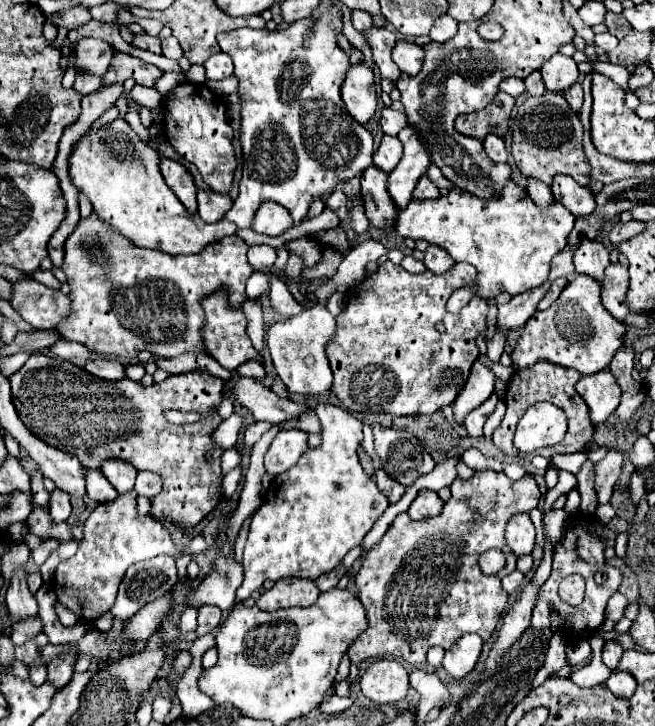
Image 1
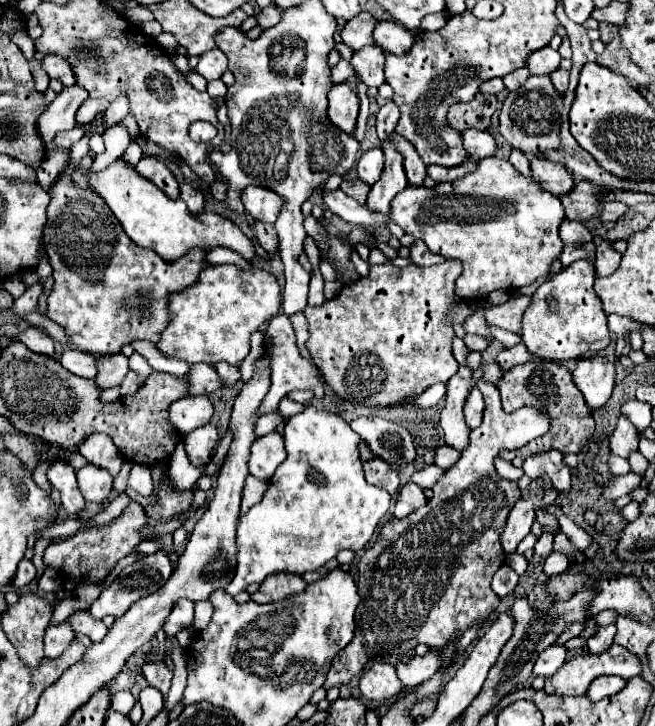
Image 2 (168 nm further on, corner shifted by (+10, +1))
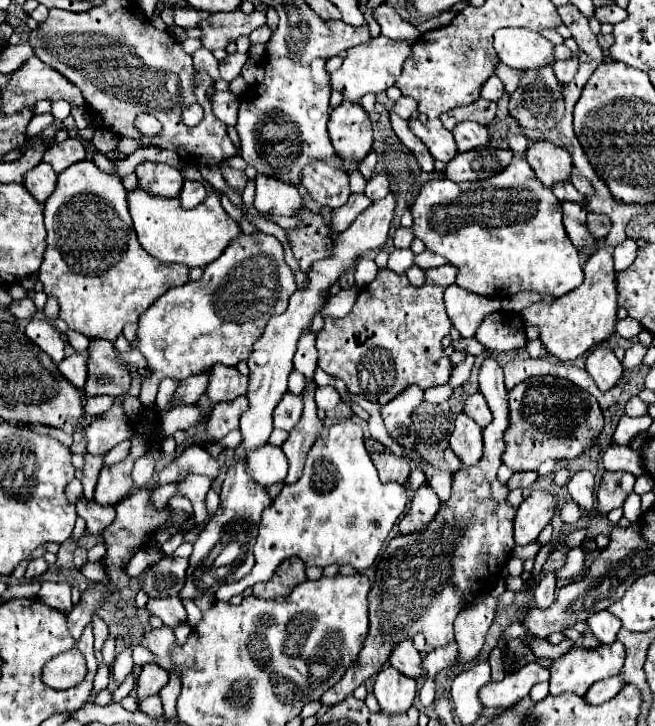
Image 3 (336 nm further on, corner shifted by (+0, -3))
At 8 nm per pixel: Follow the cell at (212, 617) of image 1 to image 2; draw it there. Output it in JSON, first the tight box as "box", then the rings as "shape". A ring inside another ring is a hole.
{"box":[163,600,195,636],"shape":[[[177,600],[177,604],[173,606],[173,610],[163,626],[167,636],[175,636],[177,632],[181,632],[183,628],[189,628],[193,624],[193,606],[195,604],[189,600]]]}

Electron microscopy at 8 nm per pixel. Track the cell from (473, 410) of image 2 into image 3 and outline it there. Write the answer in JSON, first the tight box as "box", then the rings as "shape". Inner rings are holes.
{"box":[463,392,491,428],"shape":[[[475,392],[475,394],[471,394],[471,396],[467,398],[463,412],[465,412],[471,420],[475,420],[481,428],[485,428],[485,426],[491,422],[491,410],[489,410],[483,394],[479,394],[479,392]]]}

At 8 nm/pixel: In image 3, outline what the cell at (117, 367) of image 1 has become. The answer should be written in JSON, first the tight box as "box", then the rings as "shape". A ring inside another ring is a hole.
{"box":[57,354,87,388],"shape":[[[73,354],[69,358],[63,358],[57,364],[59,372],[77,388],[83,388],[83,382],[87,380],[87,356],[85,354]]]}

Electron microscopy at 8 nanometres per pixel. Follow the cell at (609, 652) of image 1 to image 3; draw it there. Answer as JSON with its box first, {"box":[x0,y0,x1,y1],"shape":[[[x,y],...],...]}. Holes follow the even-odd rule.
{"box":[587,610,621,644],"shape":[[[601,610],[601,612],[595,612],[587,620],[587,626],[599,638],[601,644],[611,644],[611,642],[615,642],[615,636],[621,628],[621,622],[609,610]]]}

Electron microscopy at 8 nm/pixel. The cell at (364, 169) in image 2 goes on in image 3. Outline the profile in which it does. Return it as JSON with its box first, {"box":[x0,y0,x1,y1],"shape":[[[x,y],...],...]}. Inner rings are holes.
{"box":[363,174,389,202],"shape":[[[377,174],[373,176],[367,186],[365,186],[365,192],[363,192],[367,198],[371,198],[373,202],[385,198],[389,194],[389,180],[387,180],[387,174]]]}

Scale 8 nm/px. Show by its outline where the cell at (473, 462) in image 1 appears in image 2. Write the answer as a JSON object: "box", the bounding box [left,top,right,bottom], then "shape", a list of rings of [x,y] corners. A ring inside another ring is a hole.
{"box":[435,444,461,470],"shape":[[[444,444],[435,452],[435,464],[446,470],[461,458],[461,452],[455,448]]]}

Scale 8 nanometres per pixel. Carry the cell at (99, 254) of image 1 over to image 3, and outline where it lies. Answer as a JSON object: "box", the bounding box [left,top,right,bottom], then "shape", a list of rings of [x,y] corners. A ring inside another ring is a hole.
{"box":[39,160,189,342],"shape":[[[83,160],[83,162],[77,162],[75,166],[69,166],[65,172],[59,174],[59,182],[57,182],[57,188],[55,192],[47,198],[45,202],[45,228],[47,228],[47,250],[45,250],[45,256],[43,256],[43,264],[39,268],[39,280],[43,282],[43,292],[47,296],[55,296],[61,310],[59,310],[59,318],[67,322],[67,326],[71,330],[77,330],[81,334],[85,334],[87,338],[105,338],[109,342],[115,342],[115,338],[121,334],[123,326],[129,324],[129,322],[137,322],[139,320],[139,314],[143,314],[165,290],[173,288],[173,286],[183,286],[189,282],[189,268],[187,266],[181,266],[181,264],[165,264],[165,262],[159,262],[155,260],[151,254],[147,254],[143,250],[143,246],[139,244],[137,240],[137,234],[133,230],[133,222],[131,222],[131,216],[129,216],[129,208],[127,208],[127,190],[123,188],[121,180],[117,176],[111,176],[103,170],[99,170],[93,162],[89,160]]]}

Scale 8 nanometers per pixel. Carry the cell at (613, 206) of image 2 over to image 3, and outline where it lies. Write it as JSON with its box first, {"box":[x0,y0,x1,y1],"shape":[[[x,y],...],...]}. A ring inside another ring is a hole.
{"box":[587,212,611,238],"shape":[[[593,212],[587,214],[587,230],[595,238],[605,238],[609,232],[609,226],[611,226],[611,220],[605,218],[603,214],[593,214]]]}

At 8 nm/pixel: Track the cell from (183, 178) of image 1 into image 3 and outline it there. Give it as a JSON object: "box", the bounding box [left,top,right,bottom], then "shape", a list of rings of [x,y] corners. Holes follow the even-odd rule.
{"box":[135,162,183,198],"shape":[[[141,162],[135,168],[135,174],[139,178],[139,188],[149,192],[149,194],[153,192],[155,196],[175,198],[183,186],[181,172],[173,166],[167,166],[167,164]]]}

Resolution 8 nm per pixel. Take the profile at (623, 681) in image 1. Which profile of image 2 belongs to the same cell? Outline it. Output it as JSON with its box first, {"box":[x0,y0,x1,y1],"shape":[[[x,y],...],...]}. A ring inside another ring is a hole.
{"box":[587,676,625,702],"shape":[[[601,676],[597,680],[593,680],[593,684],[587,690],[587,698],[591,698],[591,702],[599,702],[607,696],[613,696],[617,692],[621,692],[625,688],[625,680],[617,678],[617,676]]]}

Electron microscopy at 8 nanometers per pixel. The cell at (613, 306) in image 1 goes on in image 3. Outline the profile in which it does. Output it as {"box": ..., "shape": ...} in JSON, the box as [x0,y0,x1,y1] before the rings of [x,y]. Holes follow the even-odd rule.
{"box":[613,238,639,272],"shape":[[[631,238],[623,240],[619,246],[613,248],[613,258],[615,258],[615,270],[617,272],[621,272],[621,270],[625,270],[633,264],[633,260],[637,256],[637,248],[639,248],[637,242],[631,240]]]}

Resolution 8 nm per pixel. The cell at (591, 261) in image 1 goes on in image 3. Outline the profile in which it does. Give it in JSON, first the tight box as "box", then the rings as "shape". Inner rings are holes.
{"box":[561,202,595,252],"shape":[[[561,202],[561,210],[563,210],[563,226],[565,226],[565,232],[571,238],[571,242],[581,252],[587,248],[593,248],[595,238],[585,228],[587,210],[575,202]]]}

